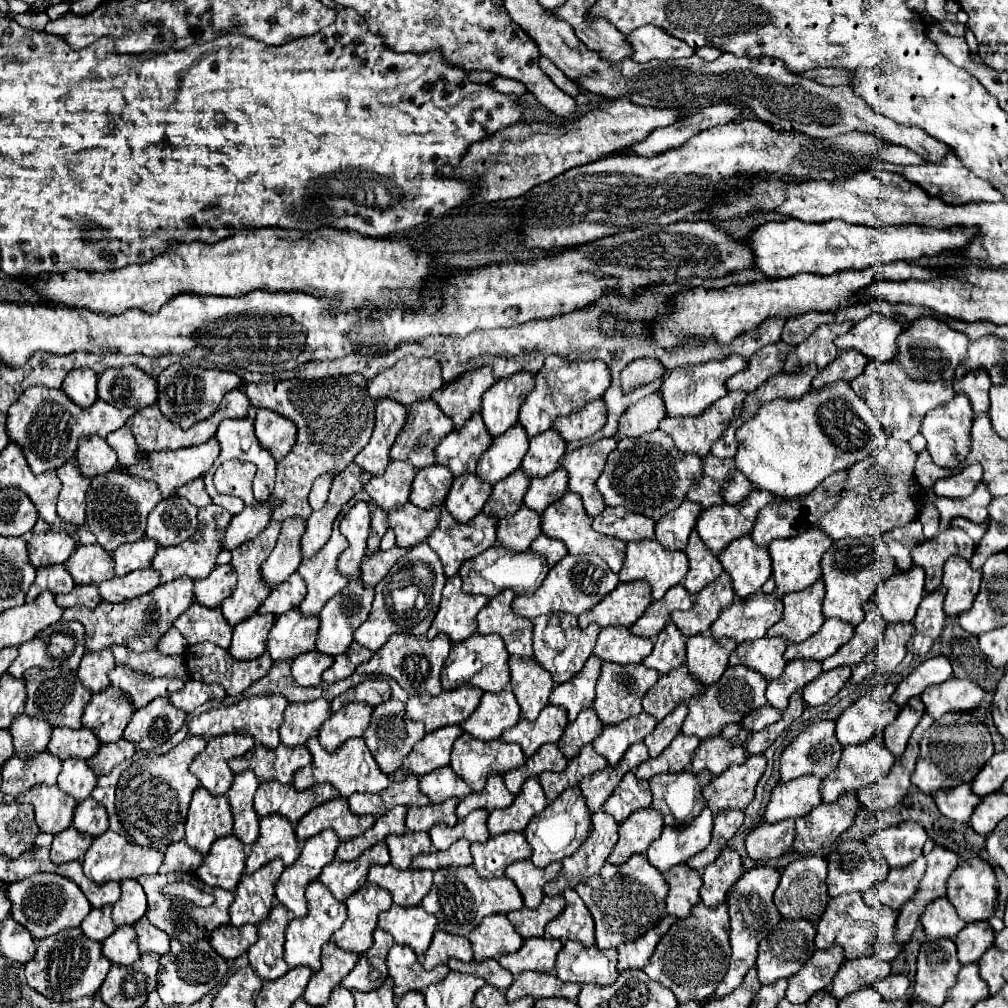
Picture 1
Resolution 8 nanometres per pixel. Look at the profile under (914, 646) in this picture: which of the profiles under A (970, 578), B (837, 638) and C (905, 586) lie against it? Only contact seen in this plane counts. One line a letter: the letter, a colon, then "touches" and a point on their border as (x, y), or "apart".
A: touches (944, 601)
B: apart
C: touches (917, 607)

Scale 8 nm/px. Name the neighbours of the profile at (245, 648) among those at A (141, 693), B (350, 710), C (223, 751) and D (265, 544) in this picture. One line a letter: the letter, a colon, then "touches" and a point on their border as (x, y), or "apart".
A: apart
B: apart
C: apart
D: touches (244, 619)

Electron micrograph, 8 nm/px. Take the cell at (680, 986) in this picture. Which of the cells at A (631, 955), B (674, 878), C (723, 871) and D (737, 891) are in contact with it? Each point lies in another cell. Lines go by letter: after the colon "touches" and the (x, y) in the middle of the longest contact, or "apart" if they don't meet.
A: touches (657, 945)
B: touches (690, 912)
C: touches (712, 907)
D: touches (730, 948)

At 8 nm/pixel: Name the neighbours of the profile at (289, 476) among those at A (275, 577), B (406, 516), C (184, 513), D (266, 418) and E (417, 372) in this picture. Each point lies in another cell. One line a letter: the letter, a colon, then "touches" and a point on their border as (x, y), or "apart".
A: touches (294, 516)
B: apart
C: apart
D: touches (286, 418)
E: touches (369, 392)

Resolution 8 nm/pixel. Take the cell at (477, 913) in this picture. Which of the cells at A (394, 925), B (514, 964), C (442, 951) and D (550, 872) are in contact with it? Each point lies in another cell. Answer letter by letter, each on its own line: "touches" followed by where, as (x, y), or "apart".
A: touches (430, 913)
B: apart
C: touches (452, 933)
D: touches (516, 888)

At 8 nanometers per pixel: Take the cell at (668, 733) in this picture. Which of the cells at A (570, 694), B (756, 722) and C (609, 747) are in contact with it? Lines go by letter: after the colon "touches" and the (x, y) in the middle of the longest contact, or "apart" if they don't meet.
A: apart
B: apart
C: touches (651, 732)

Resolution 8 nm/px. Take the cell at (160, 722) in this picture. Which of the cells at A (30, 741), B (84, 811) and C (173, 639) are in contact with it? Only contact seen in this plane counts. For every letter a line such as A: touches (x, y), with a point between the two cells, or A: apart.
A: apart
B: apart
C: apart

